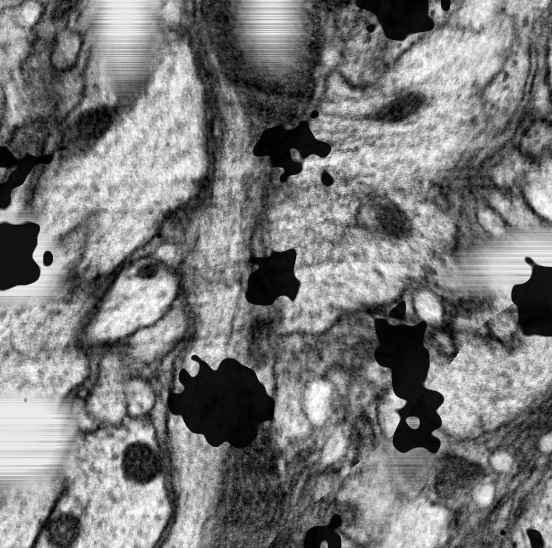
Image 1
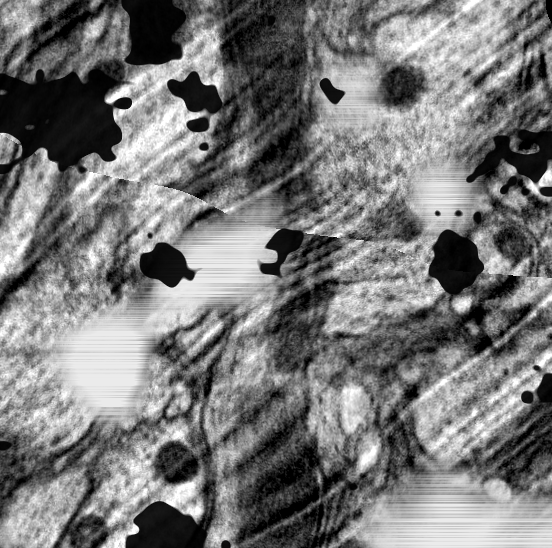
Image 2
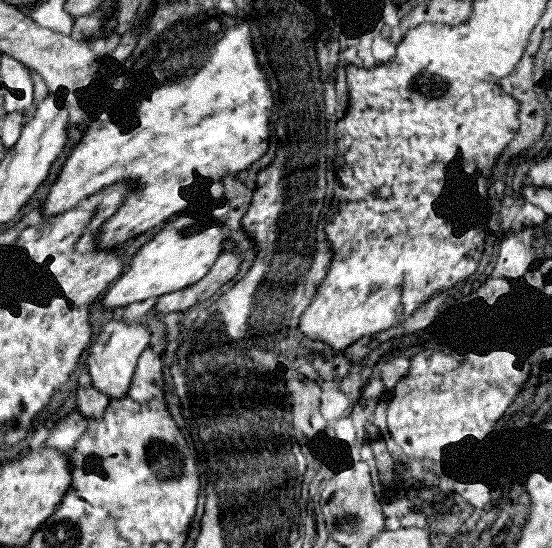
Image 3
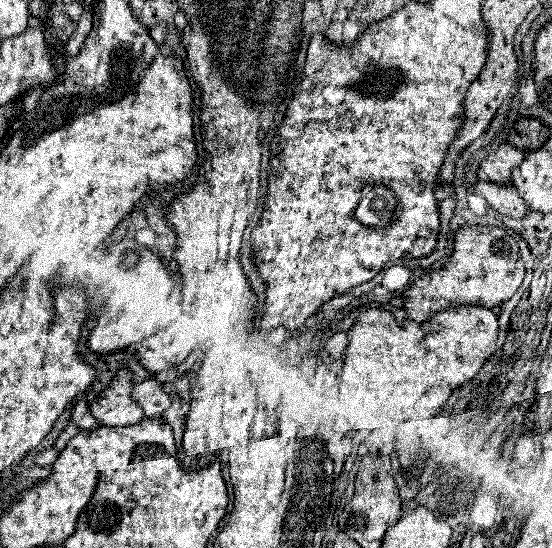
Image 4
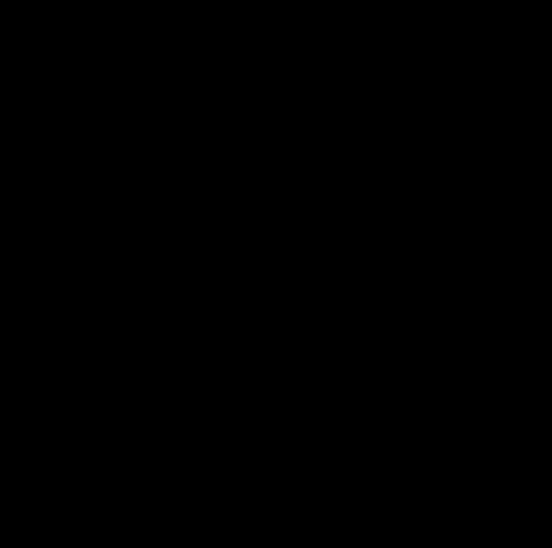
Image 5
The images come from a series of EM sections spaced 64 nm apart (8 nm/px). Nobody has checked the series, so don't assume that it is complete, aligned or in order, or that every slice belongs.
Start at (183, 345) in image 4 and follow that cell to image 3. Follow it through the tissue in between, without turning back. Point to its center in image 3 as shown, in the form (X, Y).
(227, 265)

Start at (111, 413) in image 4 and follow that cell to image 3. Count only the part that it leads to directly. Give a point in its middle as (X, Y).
(112, 360)

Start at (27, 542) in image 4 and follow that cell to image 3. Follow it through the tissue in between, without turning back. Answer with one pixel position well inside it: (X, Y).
(11, 508)

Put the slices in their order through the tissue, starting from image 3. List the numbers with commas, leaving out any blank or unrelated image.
3, 2, 1, 4

